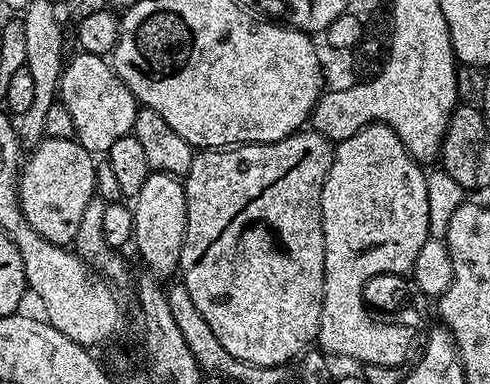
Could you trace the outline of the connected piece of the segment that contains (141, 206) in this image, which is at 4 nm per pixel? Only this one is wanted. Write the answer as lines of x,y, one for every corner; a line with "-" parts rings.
151,172
145,179
145,187
133,199
133,212
135,215
134,248
139,248
139,257
148,265
150,272
160,279
176,276
181,259
183,246
183,232
187,226
187,200
183,190
183,181
168,173

